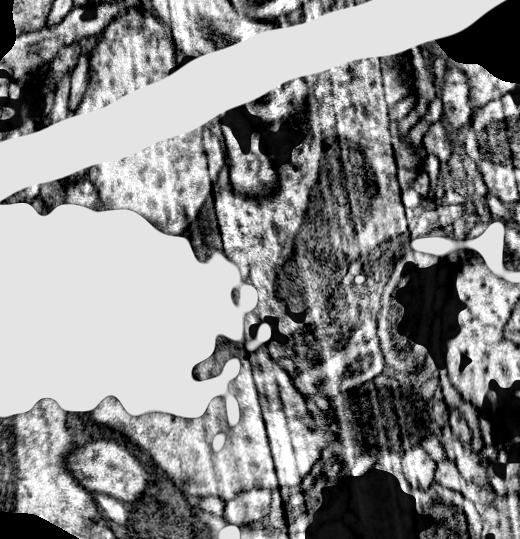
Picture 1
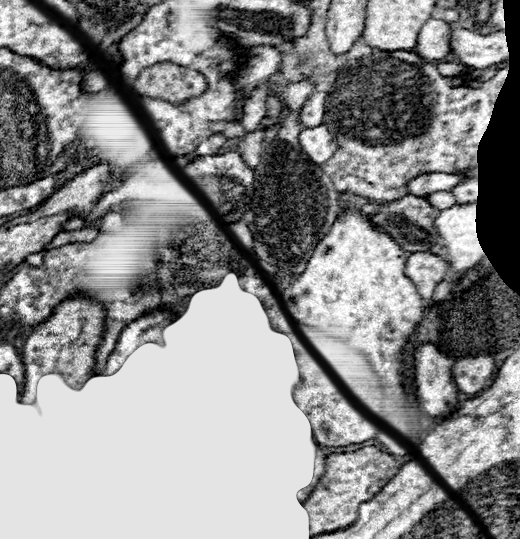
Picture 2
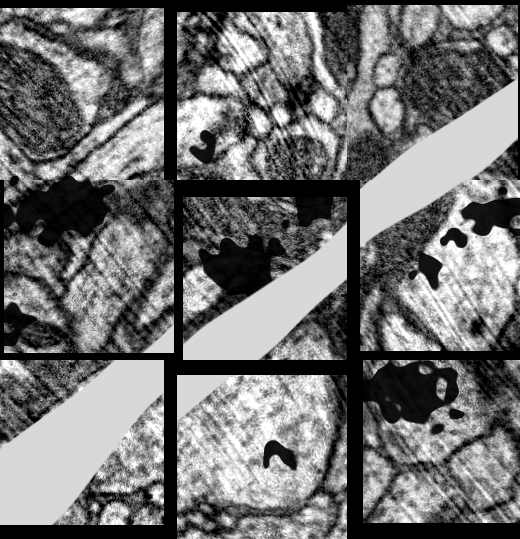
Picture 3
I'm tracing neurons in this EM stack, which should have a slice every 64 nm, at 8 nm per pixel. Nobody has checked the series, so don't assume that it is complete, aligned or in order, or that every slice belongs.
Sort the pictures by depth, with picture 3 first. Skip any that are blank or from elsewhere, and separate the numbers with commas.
3, 2, 1

